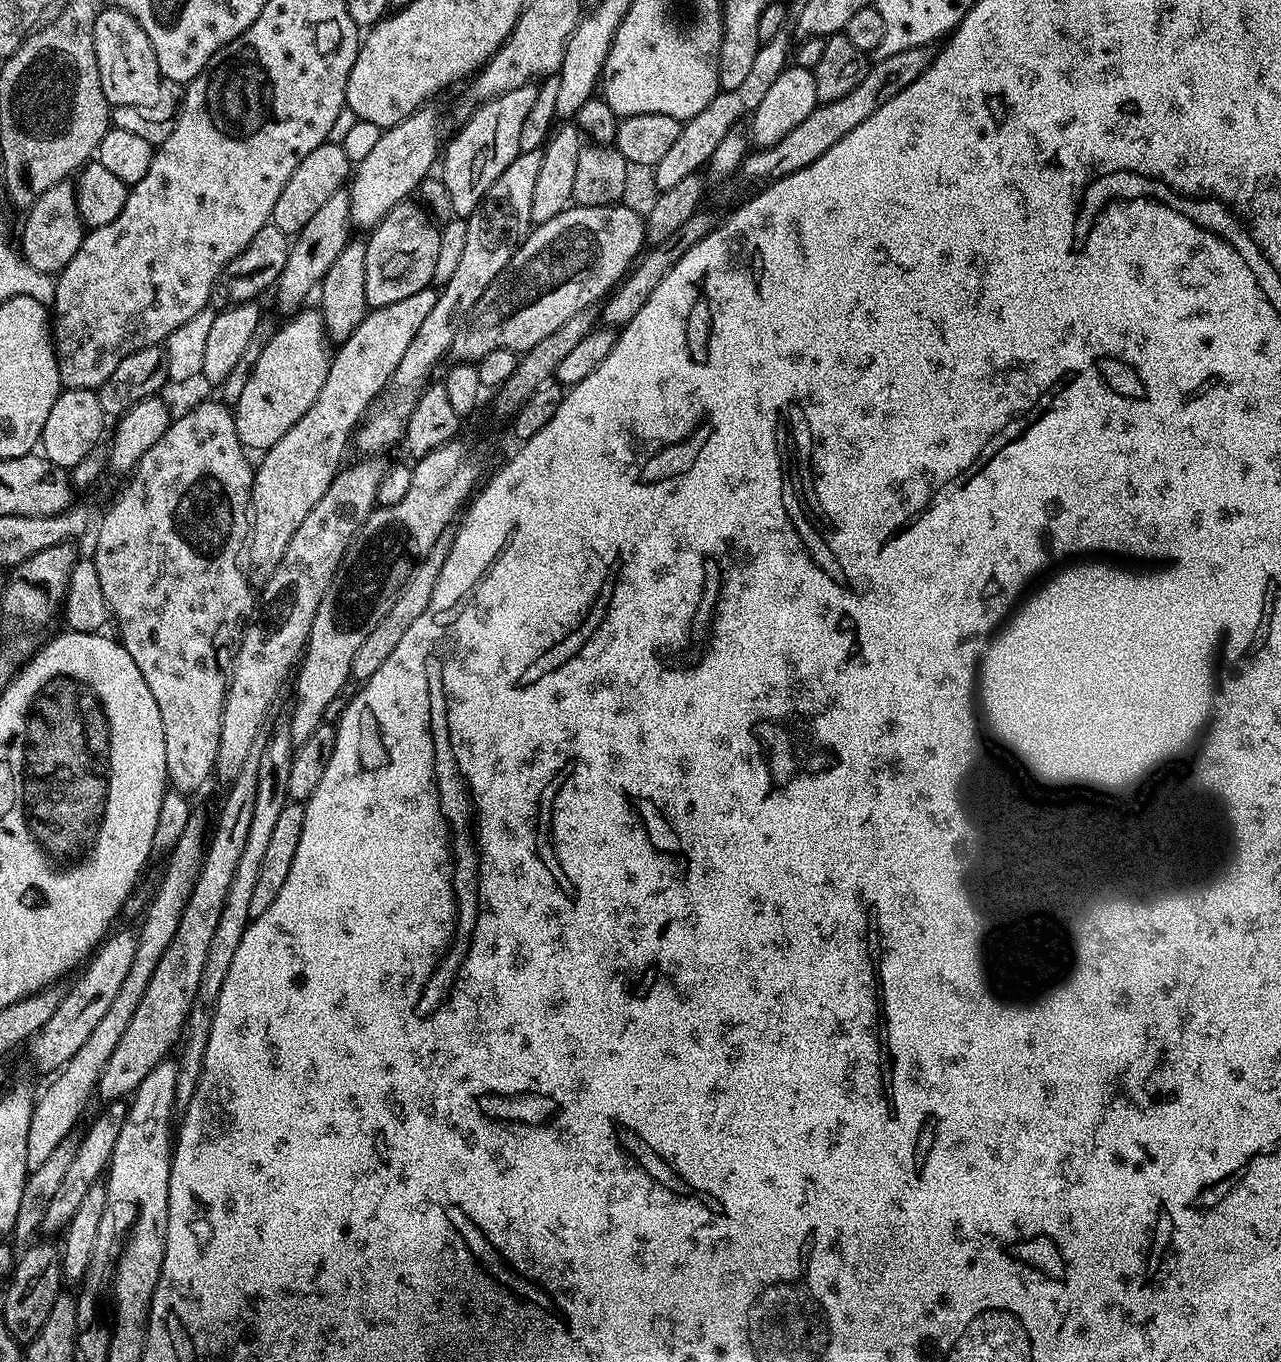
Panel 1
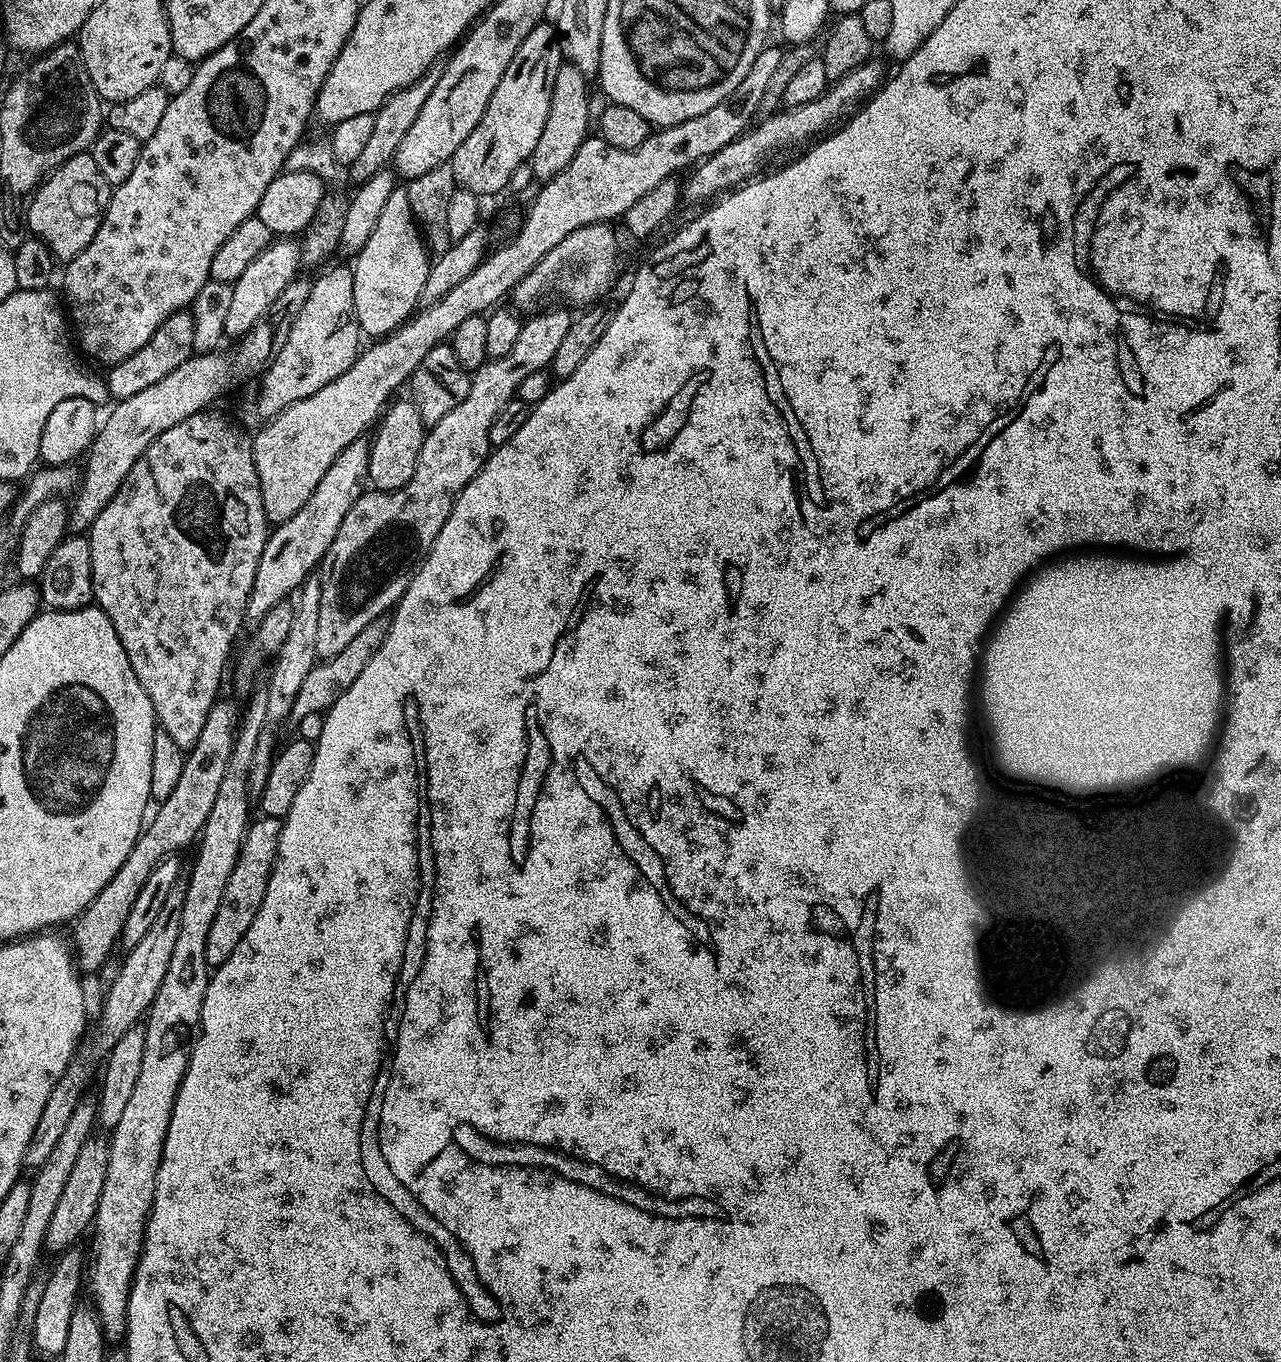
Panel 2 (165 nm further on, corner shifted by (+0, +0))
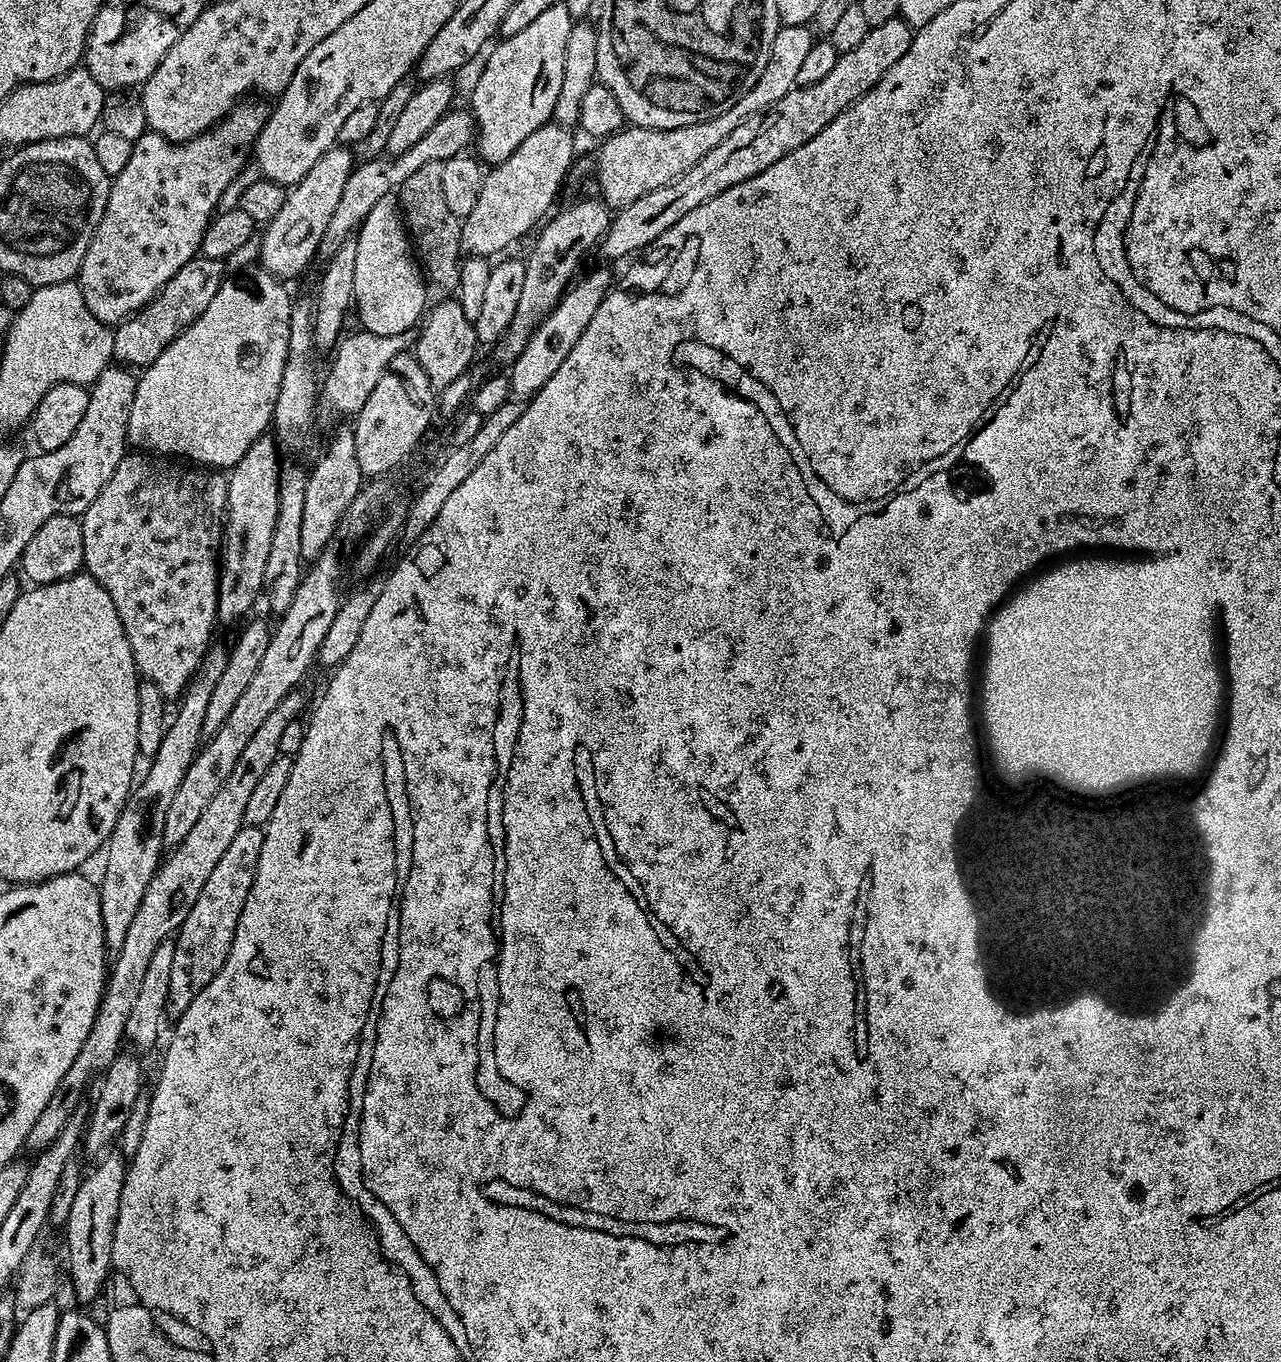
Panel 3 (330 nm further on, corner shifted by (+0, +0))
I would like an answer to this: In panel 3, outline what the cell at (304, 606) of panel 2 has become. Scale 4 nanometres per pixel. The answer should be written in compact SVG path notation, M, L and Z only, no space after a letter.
M351 427L340 428L333 434L328 450L317 462L316 469L311 469L308 478L306 506L302 510L302 558L306 562L315 562L333 543L332 539L337 539L342 518L365 483L362 466L358 466L355 431Z

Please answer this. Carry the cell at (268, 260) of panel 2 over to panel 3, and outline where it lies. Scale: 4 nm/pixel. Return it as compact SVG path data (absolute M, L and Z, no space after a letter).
M333 146L329 152L322 154L322 158L318 158L318 162L314 162L311 170L298 183L291 185L287 189L282 202L282 210L278 210L278 214L274 214L274 218L268 221L261 235L259 263L262 265L263 271L271 272L272 275L288 282L291 281L291 276L296 276L299 272L306 271L308 263L312 259L317 259L320 243L322 242L322 234L326 234L326 226L330 226L330 218L338 207L338 201L342 199L342 192L346 190L346 182L350 178L354 167L352 152L353 149L348 146Z

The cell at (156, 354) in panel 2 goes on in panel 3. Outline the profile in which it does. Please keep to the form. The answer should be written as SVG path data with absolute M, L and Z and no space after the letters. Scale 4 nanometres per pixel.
M198 254L190 262L186 262L186 266L182 266L182 270L178 270L178 274L170 278L170 282L145 308L123 324L115 325L112 334L115 363L132 370L143 370L154 363L162 350L166 350L166 346L174 342L174 338L181 336L204 313L206 306L210 306L214 294L218 294L225 279L223 260L208 260Z

